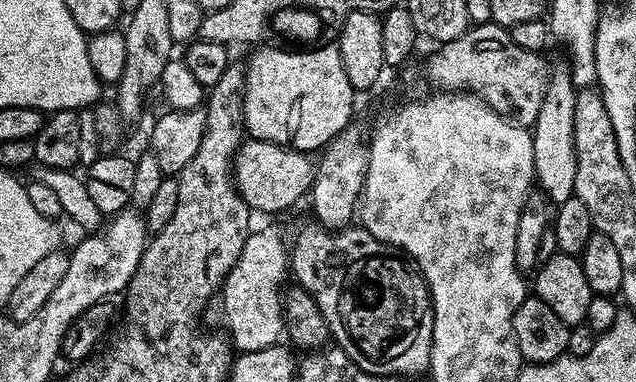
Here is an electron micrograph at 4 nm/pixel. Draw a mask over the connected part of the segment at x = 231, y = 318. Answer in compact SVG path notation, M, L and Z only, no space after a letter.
M274 229L251 232L240 259L230 268L220 290L222 317L226 320L225 332L238 353L260 351L269 345L279 344L281 337L278 336L284 333L284 297L280 290L285 277L288 277L287 242L285 245Z

